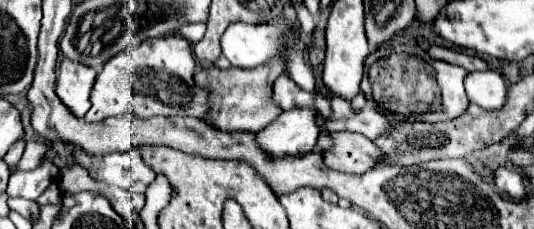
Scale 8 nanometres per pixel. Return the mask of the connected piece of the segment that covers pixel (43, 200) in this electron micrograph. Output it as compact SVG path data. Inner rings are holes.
M53 182L53 186L49 186L49 188L41 194L41 198L37 198L37 202L39 202L39 204L57 204L57 202L61 202L61 190L59 190L57 182Z

